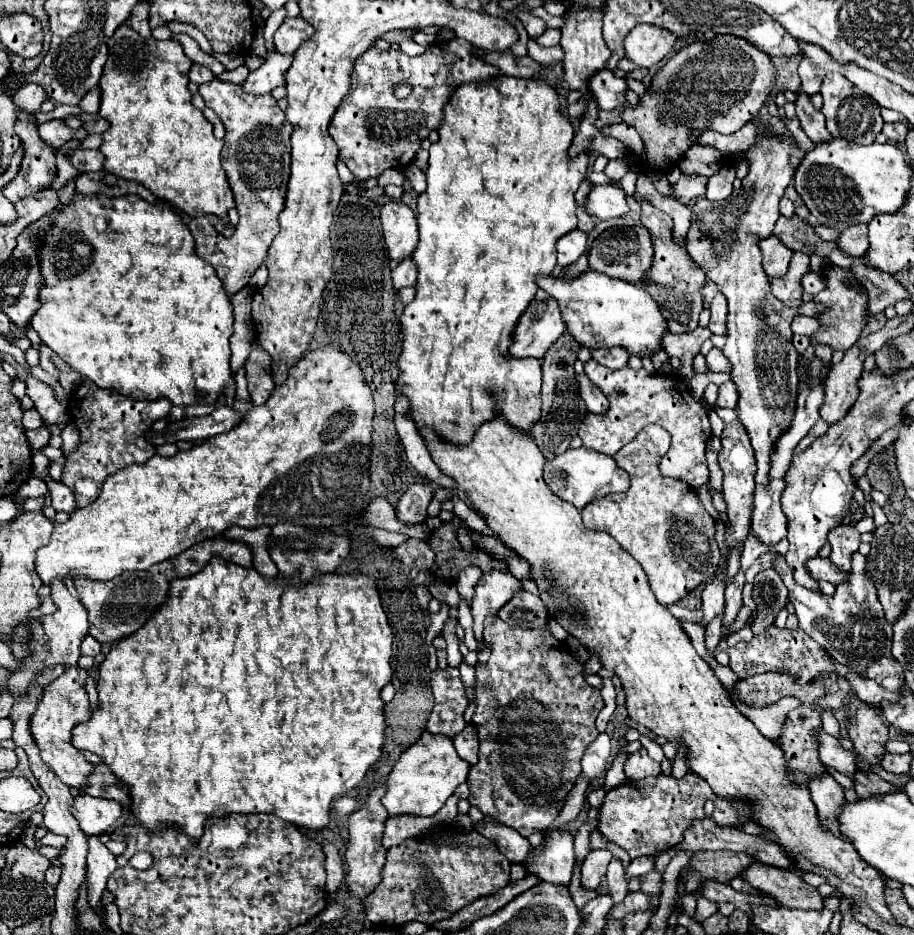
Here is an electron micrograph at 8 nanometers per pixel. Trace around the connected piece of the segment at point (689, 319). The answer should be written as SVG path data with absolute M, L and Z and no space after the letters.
M636 198L636 202L640 204L640 222L644 228L648 228L652 236L652 246L654 246L654 262L652 262L652 268L648 270L648 276L650 280L654 280L654 284L658 284L658 288L646 288L646 292L658 300L658 306L662 308L662 314L666 316L670 332L678 332L678 334L692 332L698 328L698 314L704 308L702 296L698 290L704 286L706 274L702 272L702 268L694 264L694 260L690 260L684 248L674 244L670 216L654 208L648 198L642 198L642 200Z

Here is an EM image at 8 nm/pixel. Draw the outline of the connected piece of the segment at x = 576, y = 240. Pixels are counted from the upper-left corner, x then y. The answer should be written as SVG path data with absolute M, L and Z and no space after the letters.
M572 230L568 234L564 234L558 242L558 266L568 266L572 262L578 260L578 256L586 250L586 232L582 230Z

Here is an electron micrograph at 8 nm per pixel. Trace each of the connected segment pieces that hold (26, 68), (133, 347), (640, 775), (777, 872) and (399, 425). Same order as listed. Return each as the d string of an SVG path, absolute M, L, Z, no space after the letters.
M12 52L8 56L10 56L12 72L32 72L42 62L42 54L38 58L30 58L30 60L26 60L26 58L18 56L18 54L12 54Z
M74 194L74 202L62 206L62 214L58 216L56 224L52 226L50 236L46 236L44 244L40 246L42 252L42 274L44 274L44 288L40 292L40 308L30 318L32 328L38 332L40 340L52 348L70 368L80 372L84 378L92 380L98 388L116 390L128 398L136 400L158 400L166 398L172 406L196 406L196 404L218 404L224 398L226 406L234 402L236 384L234 374L230 368L230 336L234 334L234 314L230 298L218 280L216 272L200 260L194 248L194 238L190 230L182 224L180 216L172 212L170 206L154 206L140 196L120 196L108 200L108 196L82 196Z
M640 748L638 752L630 754L628 762L624 764L624 774L630 782L636 782L636 780L644 780L648 776L658 776L662 770L660 770L660 762L654 762L644 748Z
M754 862L744 880L748 880L754 888L772 894L786 908L800 910L820 910L824 906L824 896L810 884L806 884L796 872L766 866L762 862Z
M396 396L396 432L404 444L406 450L406 458L410 460L410 464L416 468L416 472L420 472L420 476L432 484L436 484L436 488L454 488L456 490L456 482L442 474L434 460L430 458L430 452L426 448L424 438L414 430L414 422L408 418L408 400L404 396Z

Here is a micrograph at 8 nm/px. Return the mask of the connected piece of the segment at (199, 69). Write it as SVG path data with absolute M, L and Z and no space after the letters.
M194 64L192 68L190 68L190 82L194 82L194 84L206 84L206 82L210 82L210 80L214 80L214 74L208 70L208 68L204 68L204 66L198 66L198 64Z

